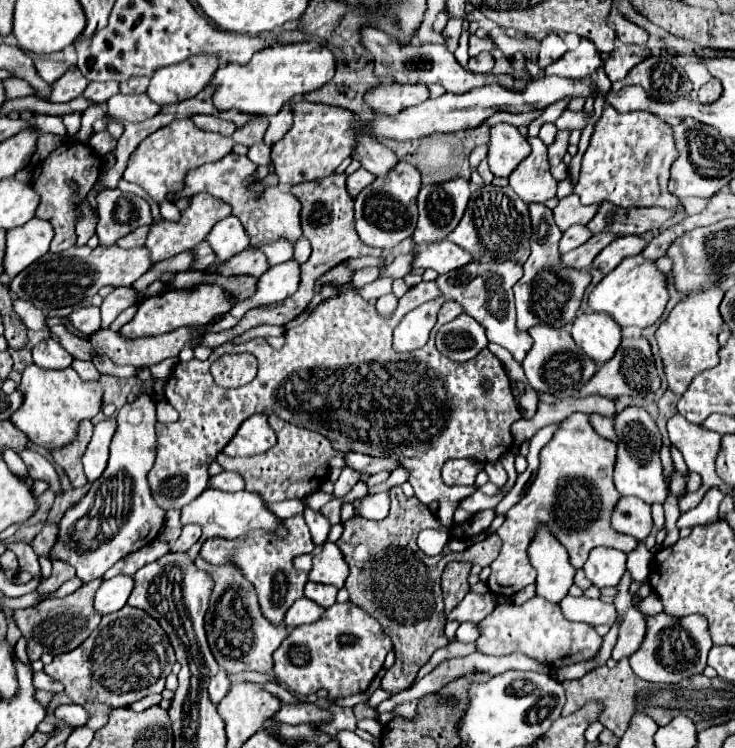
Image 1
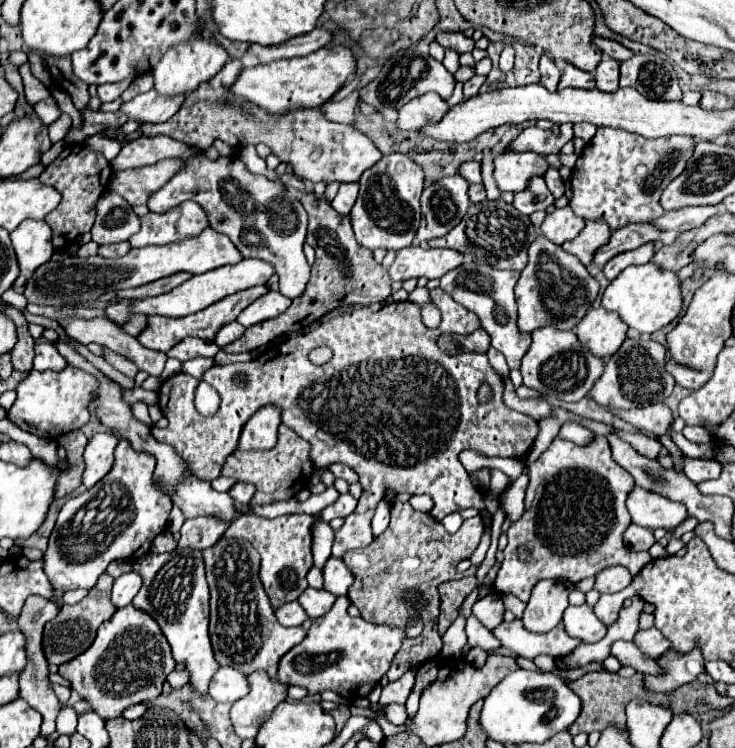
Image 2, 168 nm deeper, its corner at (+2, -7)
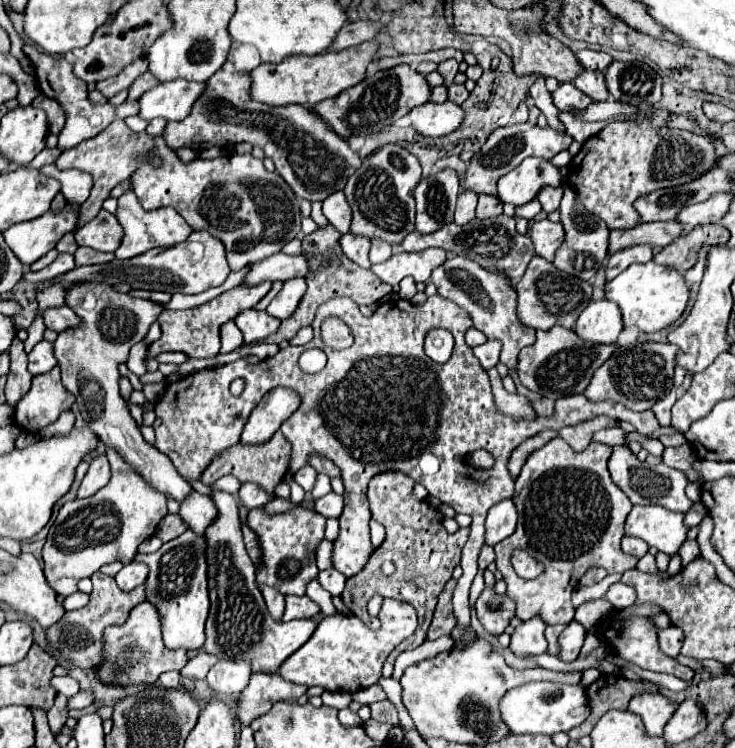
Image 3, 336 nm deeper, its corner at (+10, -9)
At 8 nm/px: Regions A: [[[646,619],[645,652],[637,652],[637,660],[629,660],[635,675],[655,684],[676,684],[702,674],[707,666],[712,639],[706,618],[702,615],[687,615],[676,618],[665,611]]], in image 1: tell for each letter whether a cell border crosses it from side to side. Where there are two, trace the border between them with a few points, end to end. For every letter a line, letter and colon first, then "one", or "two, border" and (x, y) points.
A: one

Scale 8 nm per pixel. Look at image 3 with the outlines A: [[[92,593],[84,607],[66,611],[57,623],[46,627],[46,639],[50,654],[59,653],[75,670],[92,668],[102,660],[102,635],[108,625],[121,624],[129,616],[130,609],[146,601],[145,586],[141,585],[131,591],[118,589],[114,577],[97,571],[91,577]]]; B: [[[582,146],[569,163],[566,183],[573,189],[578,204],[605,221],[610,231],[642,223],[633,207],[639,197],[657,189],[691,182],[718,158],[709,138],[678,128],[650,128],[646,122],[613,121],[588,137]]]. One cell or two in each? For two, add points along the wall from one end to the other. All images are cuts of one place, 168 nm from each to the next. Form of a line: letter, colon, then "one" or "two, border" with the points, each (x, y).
A: one
B: one

